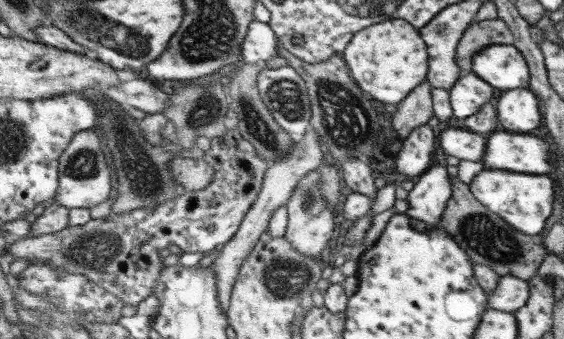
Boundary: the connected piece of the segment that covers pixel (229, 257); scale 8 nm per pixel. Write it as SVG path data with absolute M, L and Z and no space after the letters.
M312 128L306 132L303 140L297 141L295 148L291 154L283 156L283 160L277 160L270 165L268 173L264 178L264 188L260 192L260 197L257 199L256 204L252 206L252 209L248 212L245 221L241 224L240 230L237 235L229 241L225 247L221 250L220 255L210 265L214 268L213 271L217 273L218 289L220 290L220 299L222 300L222 307L224 313L228 316L228 310L230 307L232 290L243 261L252 253L257 241L261 238L267 230L270 228L270 221L273 218L275 211L289 202L292 194L297 188L297 182L300 181L307 173L318 170L321 165L324 164L323 157L323 144L319 140L320 134L317 134L317 130Z

